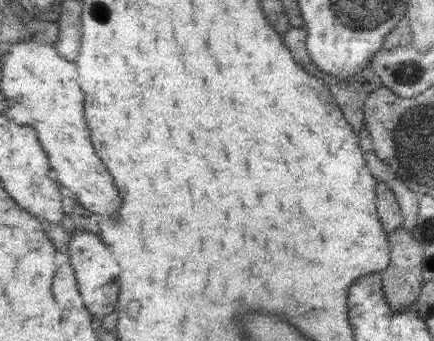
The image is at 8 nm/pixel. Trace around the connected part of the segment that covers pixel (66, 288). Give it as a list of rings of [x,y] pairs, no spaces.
[[[61,264],[53,276],[53,298],[61,310],[87,310],[83,300],[79,298],[75,274],[71,270],[71,264]]]

